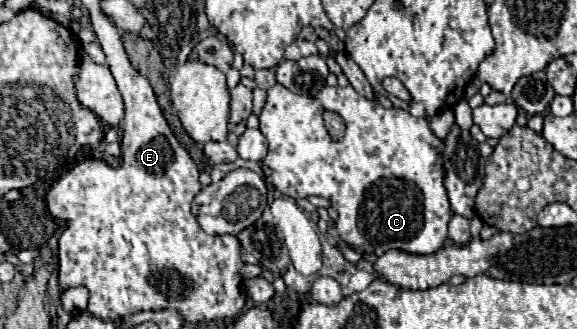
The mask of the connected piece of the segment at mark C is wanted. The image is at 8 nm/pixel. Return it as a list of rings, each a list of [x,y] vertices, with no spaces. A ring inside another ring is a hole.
[[[275,84],[267,90],[267,102],[265,102],[265,108],[263,112],[259,114],[259,130],[265,134],[267,142],[269,142],[269,152],[267,156],[263,158],[263,174],[265,174],[265,180],[271,182],[281,194],[289,196],[289,198],[307,198],[307,196],[323,196],[331,202],[331,206],[339,212],[339,218],[337,218],[337,232],[339,232],[339,238],[349,246],[353,248],[355,252],[359,254],[375,254],[375,256],[383,256],[385,252],[389,250],[403,250],[403,252],[409,252],[409,254],[419,254],[419,256],[429,256],[429,254],[435,254],[439,248],[443,248],[445,240],[447,240],[447,224],[453,216],[451,208],[449,208],[449,200],[447,200],[447,190],[443,186],[443,142],[435,136],[435,132],[431,130],[429,122],[425,118],[415,118],[411,116],[409,112],[405,110],[397,110],[397,108],[391,108],[391,110],[385,110],[381,108],[375,100],[369,100],[361,94],[357,94],[351,86],[325,86],[317,96],[297,96],[293,94],[291,90],[287,90],[285,86],[281,84]],[[323,112],[337,112],[343,122],[345,122],[345,134],[341,140],[333,140],[329,136],[329,132],[325,130],[325,124],[323,124]]]

